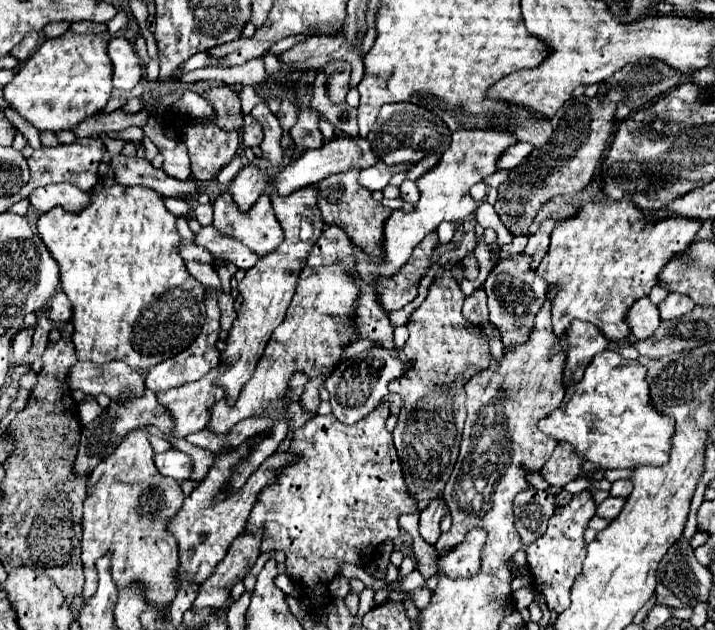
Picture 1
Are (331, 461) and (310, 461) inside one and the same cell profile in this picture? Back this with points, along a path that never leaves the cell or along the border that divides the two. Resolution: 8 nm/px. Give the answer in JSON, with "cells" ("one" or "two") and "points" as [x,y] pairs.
{"cells":"one","points":[[321,463]]}

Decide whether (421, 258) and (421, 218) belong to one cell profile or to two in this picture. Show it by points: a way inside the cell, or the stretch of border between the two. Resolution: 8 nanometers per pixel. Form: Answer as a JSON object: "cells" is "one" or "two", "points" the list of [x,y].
{"cells":"two","points":[[379,276],[392,276],[400,271],[408,262],[408,259],[411,259],[415,248],[426,238],[426,235],[436,230]]}

